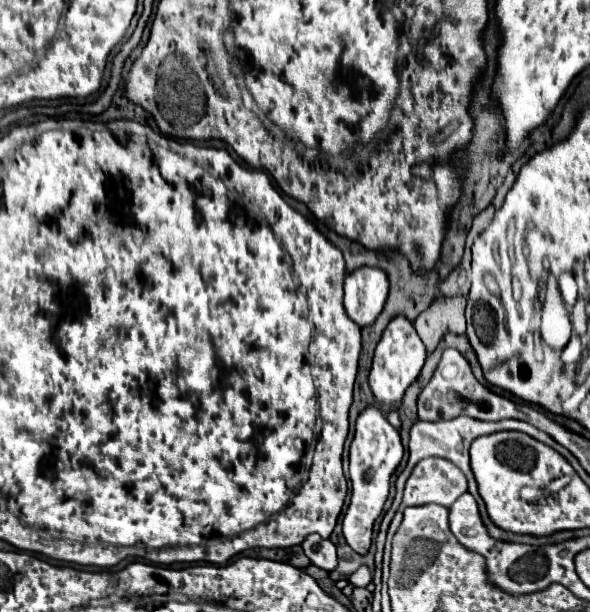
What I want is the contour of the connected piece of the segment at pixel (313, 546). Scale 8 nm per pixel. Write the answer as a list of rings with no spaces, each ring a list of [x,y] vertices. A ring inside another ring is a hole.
[[[310,534],[304,542],[302,542],[304,554],[310,558],[312,564],[316,564],[318,568],[332,572],[338,566],[338,556],[336,556],[336,546],[330,540],[324,540],[318,534]]]

